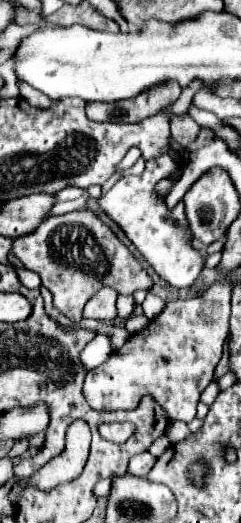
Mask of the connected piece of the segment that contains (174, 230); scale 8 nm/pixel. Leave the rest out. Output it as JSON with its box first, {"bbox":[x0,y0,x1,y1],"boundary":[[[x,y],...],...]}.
{"bbox":[98,154,205,288],"boundary":[[[162,154],[146,162],[146,170],[140,176],[122,176],[106,194],[98,198],[98,206],[124,230],[128,240],[154,268],[154,272],[174,288],[188,288],[198,278],[205,260],[192,246],[192,236],[178,220],[174,220],[166,208],[165,198],[156,192],[160,180],[174,180],[180,164],[174,164],[170,154]]]}

